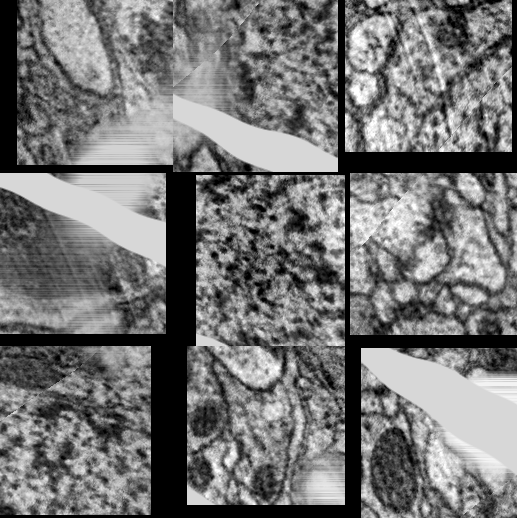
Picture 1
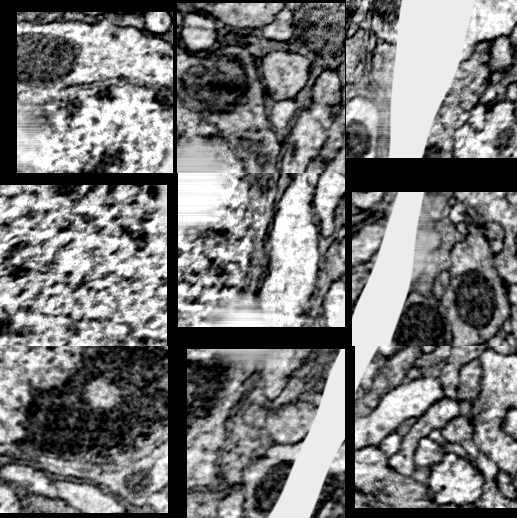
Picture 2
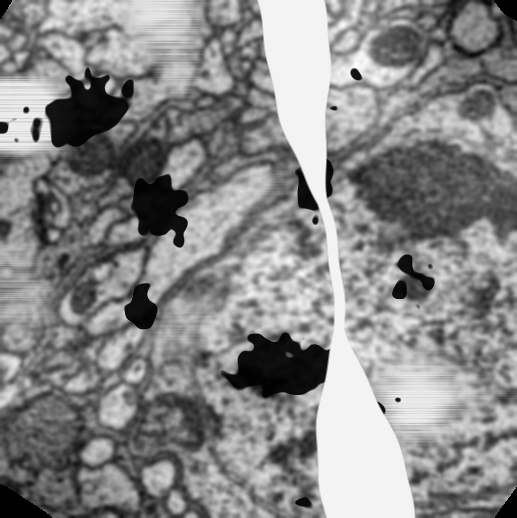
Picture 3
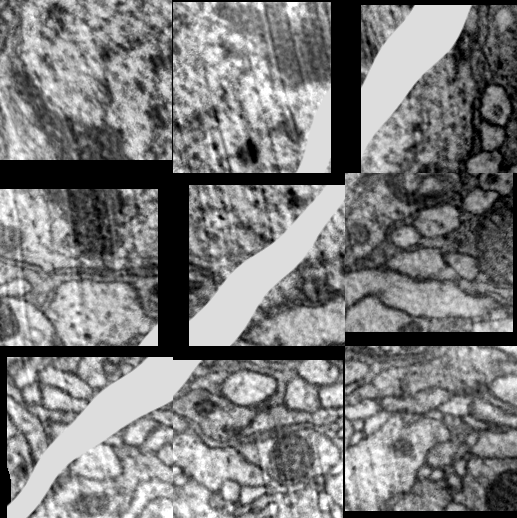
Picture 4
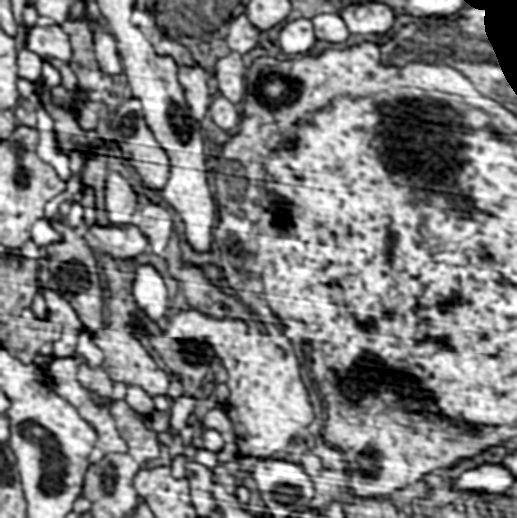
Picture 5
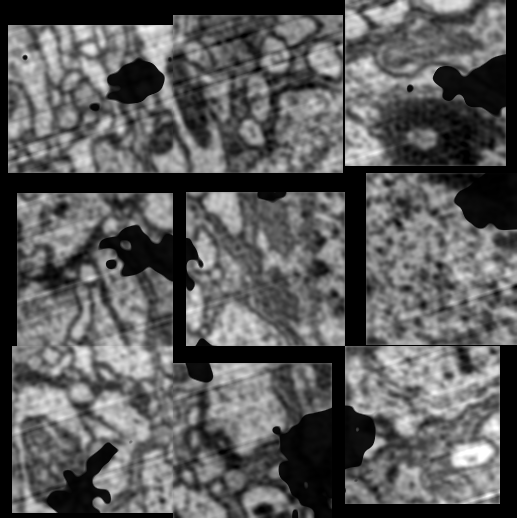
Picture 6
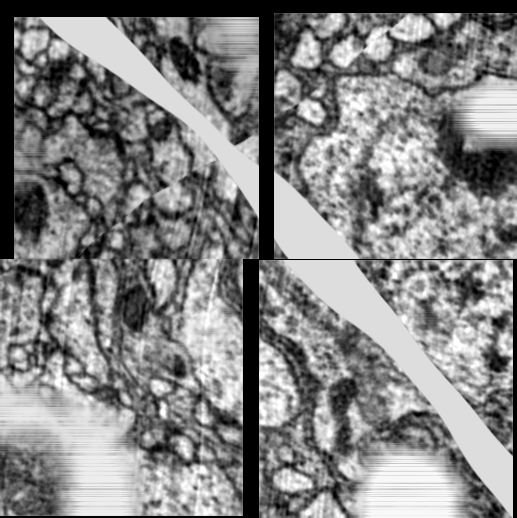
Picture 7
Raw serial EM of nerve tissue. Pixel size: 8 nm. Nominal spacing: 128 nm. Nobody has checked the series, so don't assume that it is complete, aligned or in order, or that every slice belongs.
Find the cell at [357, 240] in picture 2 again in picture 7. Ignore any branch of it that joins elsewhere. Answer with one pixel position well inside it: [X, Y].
[213, 258]

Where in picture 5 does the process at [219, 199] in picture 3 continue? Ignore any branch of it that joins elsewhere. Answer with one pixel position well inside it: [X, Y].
[154, 78]

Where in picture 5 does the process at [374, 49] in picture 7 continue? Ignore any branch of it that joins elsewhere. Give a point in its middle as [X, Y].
[299, 37]

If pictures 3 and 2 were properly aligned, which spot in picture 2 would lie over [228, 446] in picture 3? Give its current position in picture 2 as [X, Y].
[161, 112]

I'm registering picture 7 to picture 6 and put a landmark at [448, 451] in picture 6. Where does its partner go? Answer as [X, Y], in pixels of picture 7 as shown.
[458, 471]

